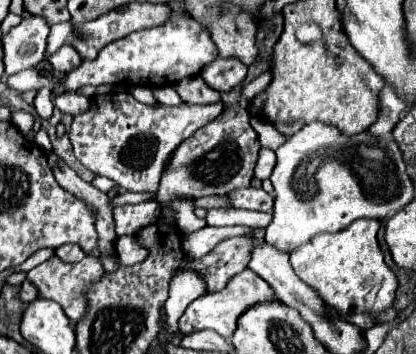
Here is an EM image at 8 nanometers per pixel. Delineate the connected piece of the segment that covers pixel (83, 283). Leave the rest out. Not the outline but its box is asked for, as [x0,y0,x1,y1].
[26,256,104,324]

